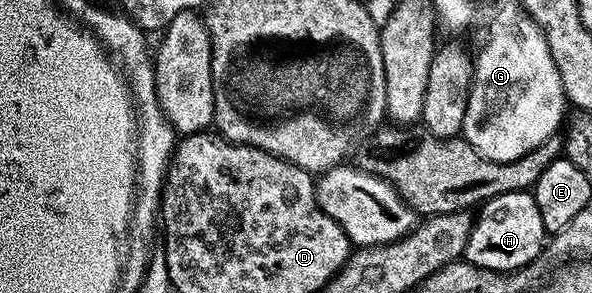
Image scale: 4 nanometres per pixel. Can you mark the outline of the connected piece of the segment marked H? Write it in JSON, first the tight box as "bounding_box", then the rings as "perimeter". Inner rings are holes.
{"bounding_box":[464,191,547,271],"perimeter":[[[529,191],[503,193],[494,199],[487,199],[480,204],[477,213],[467,237],[464,262],[474,263],[483,269],[517,271],[530,266],[536,260],[533,258],[542,254],[547,243],[547,232],[543,217],[539,217],[539,205],[535,205]]]}

